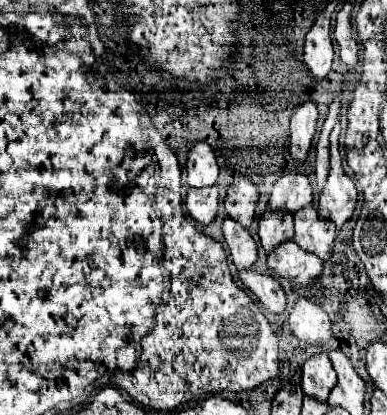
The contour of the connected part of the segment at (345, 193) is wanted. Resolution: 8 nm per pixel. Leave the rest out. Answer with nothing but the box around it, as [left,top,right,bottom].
[317,122,357,227]

